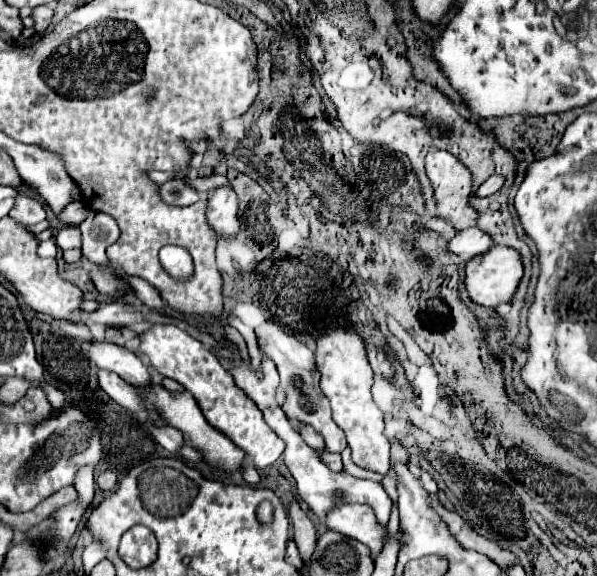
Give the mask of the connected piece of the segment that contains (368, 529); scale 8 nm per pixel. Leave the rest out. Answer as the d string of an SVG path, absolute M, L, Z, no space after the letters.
M343 505L333 511L329 511L325 519L329 529L335 529L351 539L357 539L369 547L371 557L377 559L377 555L383 551L385 545L385 527L375 521L373 509L365 505Z

